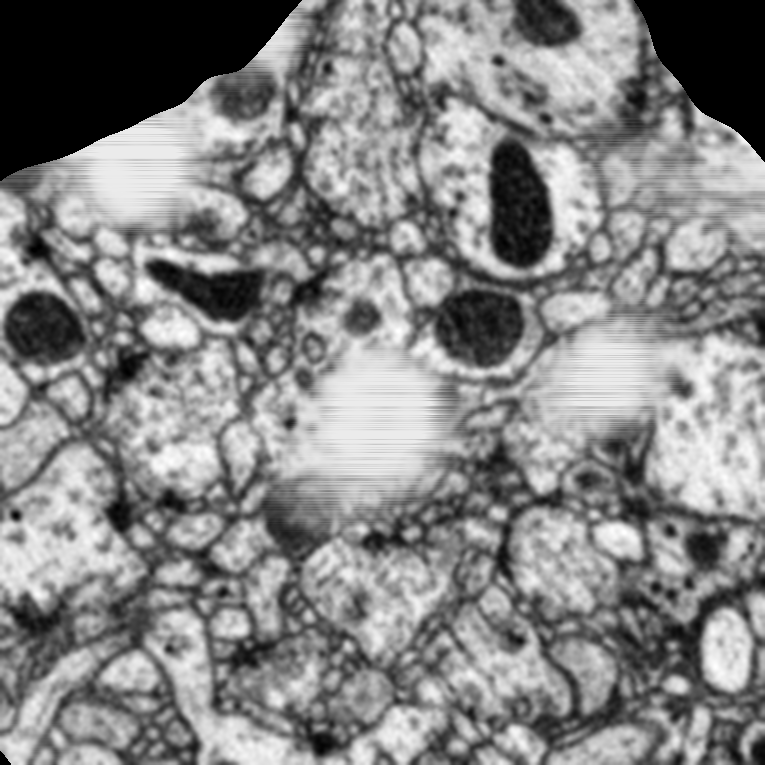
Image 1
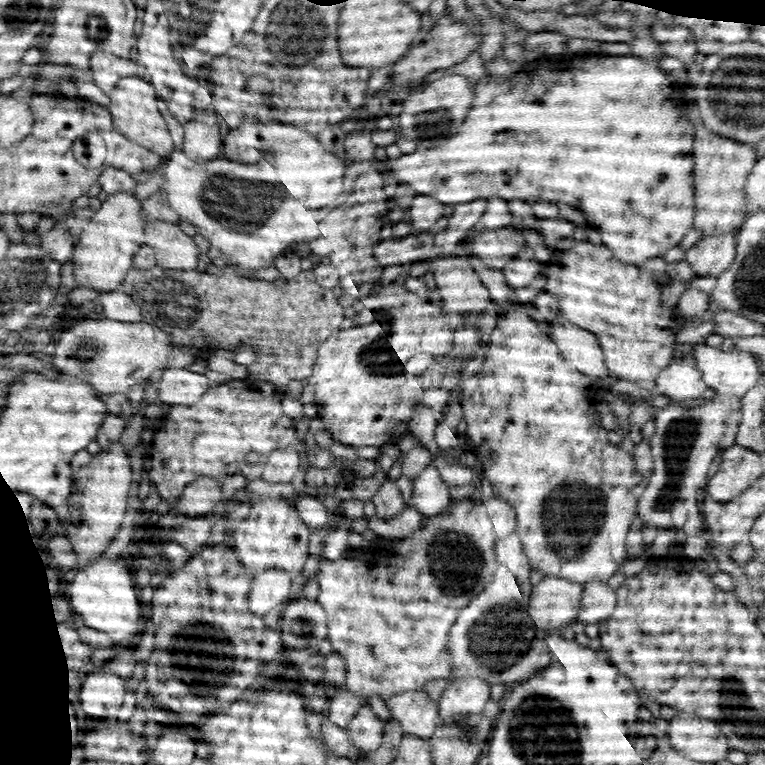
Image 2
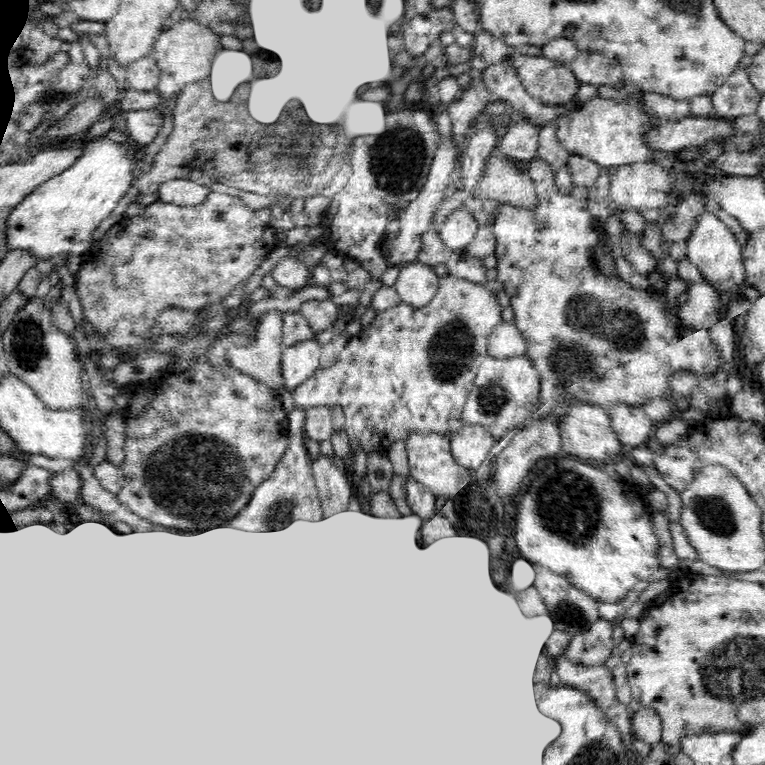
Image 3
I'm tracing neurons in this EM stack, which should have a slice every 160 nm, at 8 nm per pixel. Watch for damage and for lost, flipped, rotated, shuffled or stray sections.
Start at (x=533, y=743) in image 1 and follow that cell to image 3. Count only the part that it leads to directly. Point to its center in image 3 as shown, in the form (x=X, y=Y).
(x=182, y=191)

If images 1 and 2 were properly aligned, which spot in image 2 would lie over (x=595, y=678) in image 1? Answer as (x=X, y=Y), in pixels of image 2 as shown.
(x=180, y=490)

